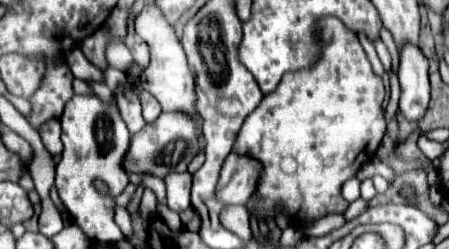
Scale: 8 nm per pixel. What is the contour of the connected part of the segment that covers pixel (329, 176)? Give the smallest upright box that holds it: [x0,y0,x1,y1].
[234,18,386,220]

